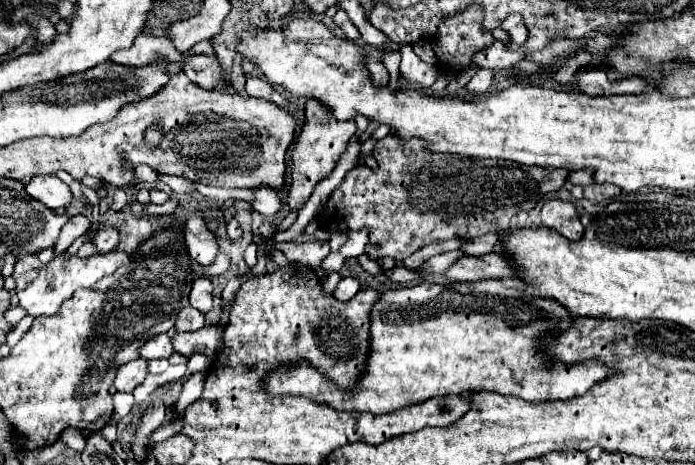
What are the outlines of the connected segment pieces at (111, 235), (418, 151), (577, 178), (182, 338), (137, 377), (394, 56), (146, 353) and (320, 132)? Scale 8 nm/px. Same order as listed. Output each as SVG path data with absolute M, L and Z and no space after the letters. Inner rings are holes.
M100 227L96 237L92 239L92 245L96 247L98 253L114 251L118 245L118 229L116 227Z
M386 135L374 147L374 157L378 169L356 167L346 173L342 185L332 191L328 201L318 211L316 219L324 231L348 233L368 229L368 245L364 253L370 259L392 257L406 259L424 245L448 239L468 239L480 237L488 231L506 231L510 219L520 211L530 211L546 193L558 191L566 181L568 169L546 169L546 167L526 167L514 165L514 161L486 161L486 159L466 159L446 153L422 153L422 141L408 141L408 145L398 145L394 137ZM478 185L490 185L492 189L478 189Z
M594 169L574 171L574 173L570 175L570 183L572 183L572 185L582 185L582 187L592 185L592 183L594 183Z
M210 325L192 333L178 333L172 339L172 345L174 351L184 357L190 357L192 353L204 353L212 359L218 355L218 349L222 349L222 327Z
M134 359L130 363L120 365L118 375L116 375L116 381L114 381L114 387L118 391L130 393L130 391L134 391L144 381L146 375L148 375L148 363Z
M384 51L384 61L382 61L384 65L386 65L386 69L390 71L390 73L400 73L400 55L396 53L396 51Z
M166 333L148 339L148 341L138 349L138 357L144 359L144 361L168 359L170 355L172 355L172 345L170 345L170 337L168 337Z
M306 101L304 125L298 139L292 145L292 171L290 171L290 187L286 199L292 211L302 209L304 203L310 199L316 183L320 183L332 173L354 131L356 131L356 121L334 121L334 117L330 117L322 109L322 105L318 105L316 101Z

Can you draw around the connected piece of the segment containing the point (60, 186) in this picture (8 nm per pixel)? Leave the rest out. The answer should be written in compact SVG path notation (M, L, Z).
M46 175L46 177L34 177L26 183L26 193L46 205L48 209L58 209L64 207L66 203L72 201L70 187L62 183L56 175Z

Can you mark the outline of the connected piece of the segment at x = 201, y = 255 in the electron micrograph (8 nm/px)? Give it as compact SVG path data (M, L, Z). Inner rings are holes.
M192 215L184 223L184 235L186 235L186 247L190 257L204 267L212 265L214 257L218 255L218 241L200 215Z

